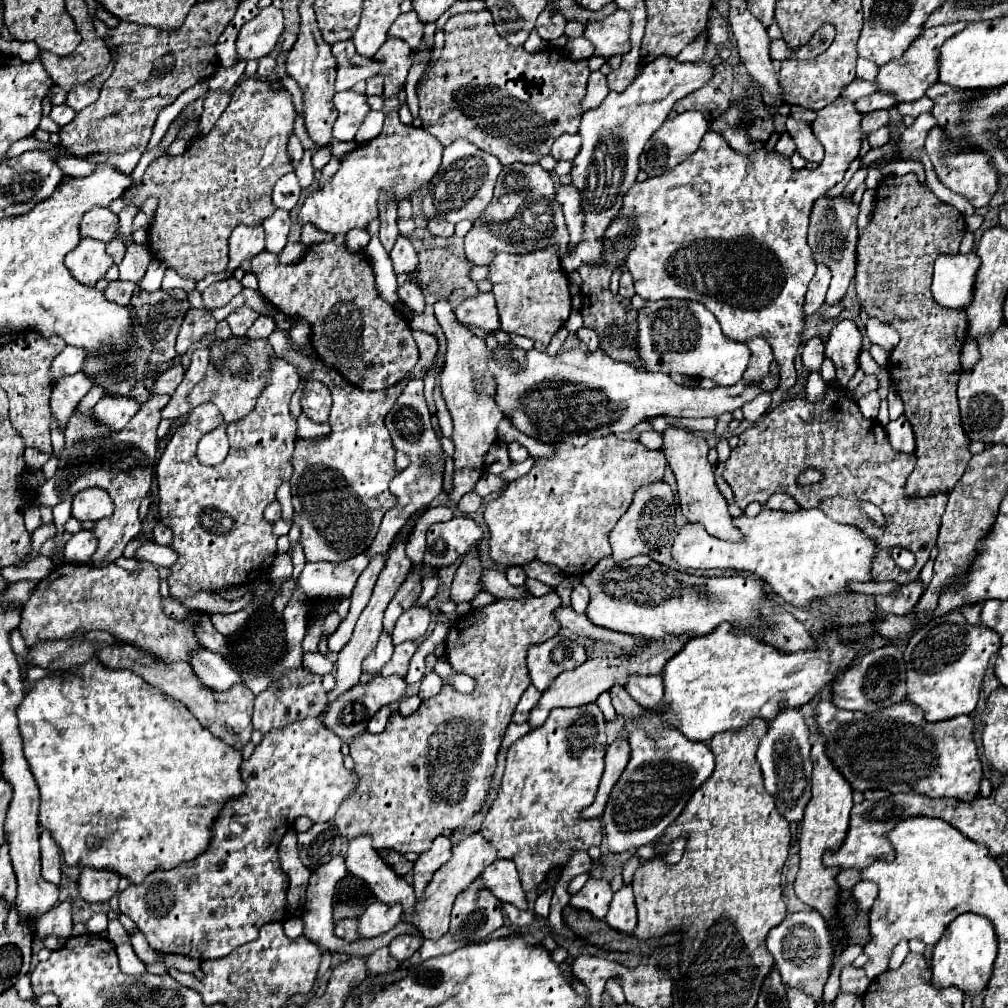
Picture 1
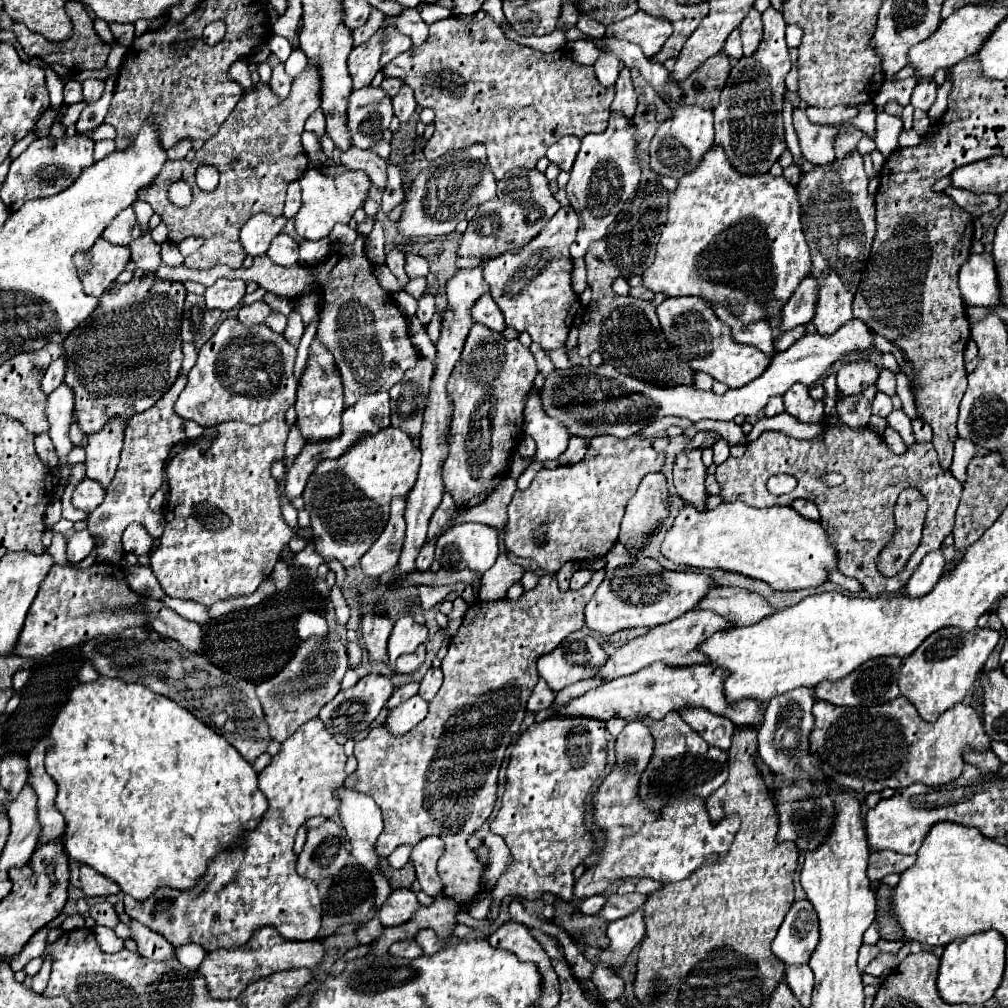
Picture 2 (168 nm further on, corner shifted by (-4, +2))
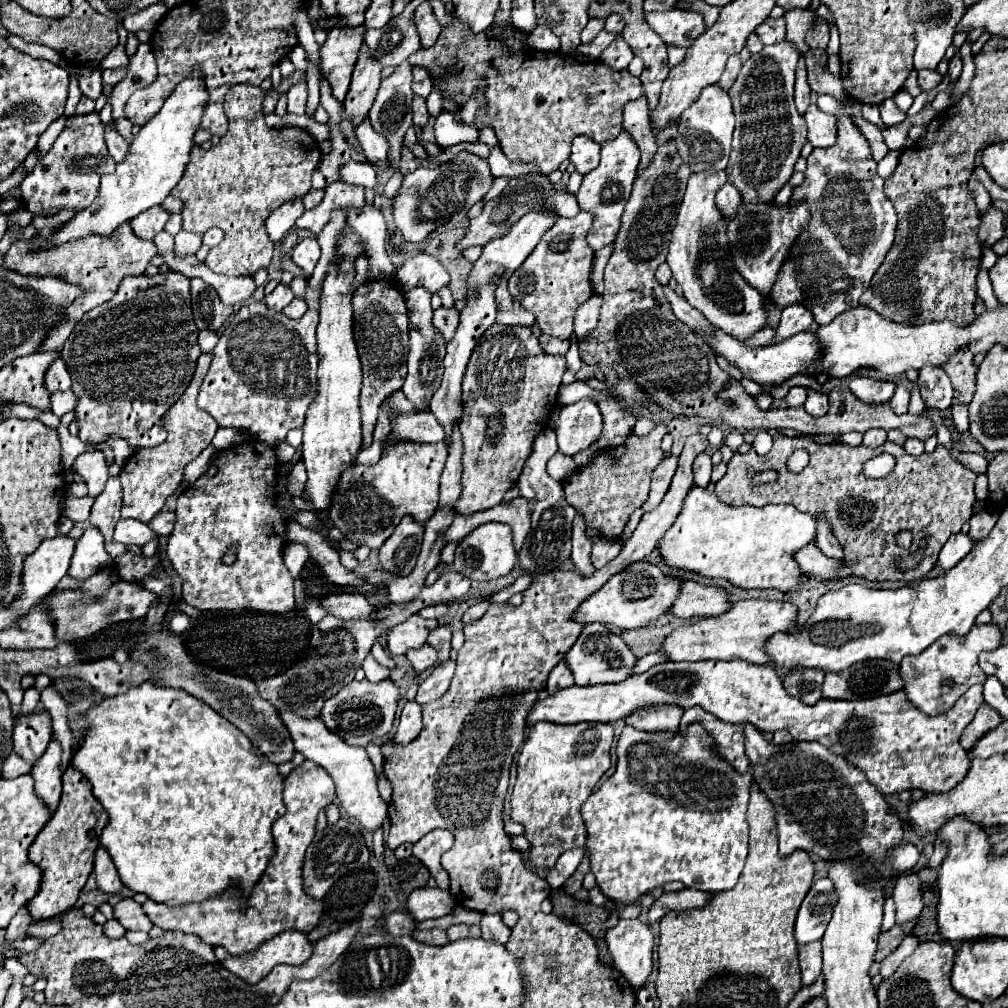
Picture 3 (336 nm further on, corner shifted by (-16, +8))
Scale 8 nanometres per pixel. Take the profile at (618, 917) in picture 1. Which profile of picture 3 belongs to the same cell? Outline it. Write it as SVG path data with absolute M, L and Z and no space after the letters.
M620 920L606 932L606 942L614 956L614 966L632 988L642 988L652 972L654 936L650 926L640 920Z

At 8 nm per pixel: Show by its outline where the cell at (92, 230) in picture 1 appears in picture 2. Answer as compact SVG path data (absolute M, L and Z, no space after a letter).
M124 208L112 222L110 226L106 226L102 238L112 242L112 244L120 244L120 246L126 246L128 242L136 240L140 236L140 228L136 224L136 216L132 212L132 208Z

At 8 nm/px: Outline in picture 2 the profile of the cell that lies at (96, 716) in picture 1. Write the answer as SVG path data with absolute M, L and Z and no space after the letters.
M98 676L98 680L88 682L88 684L76 684L68 700L58 710L56 720L52 722L46 738L52 742L52 746L46 748L46 772L52 776L52 780L58 786L58 796L56 796L54 806L66 818L64 848L68 856L80 864L92 866L96 872L114 880L124 894L136 900L148 898L158 886L170 886L176 890L192 888L196 880L206 872L208 860L214 858L218 850L236 844L240 834L244 830L252 830L268 808L266 796L258 790L256 770L232 748L232 744L228 744L214 730L204 726L196 716L192 716L180 704L140 684L126 684L126 682L120 682L118 678L104 678L104 676Z

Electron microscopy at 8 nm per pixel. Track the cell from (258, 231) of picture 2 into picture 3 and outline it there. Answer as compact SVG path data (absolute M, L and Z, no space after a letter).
M290 200L290 202L284 202L280 208L276 208L270 216L268 216L268 220L266 220L266 230L268 230L268 234L270 234L270 238L274 240L274 242L278 242L278 240L282 240L284 238L284 234L294 226L294 222L302 216L302 212L304 212L304 204L302 204L302 200Z

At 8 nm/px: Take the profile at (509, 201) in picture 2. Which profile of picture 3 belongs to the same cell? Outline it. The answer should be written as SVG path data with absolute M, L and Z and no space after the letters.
M538 174L518 176L518 178L512 178L512 180L510 180L510 184L504 188L504 192L502 192L498 198L488 200L488 202L484 204L482 214L480 214L478 218L470 220L470 226L468 226L468 230L466 230L466 236L458 242L460 252L466 250L466 248L470 248L470 246L484 246L484 244L488 244L490 240L508 234L508 230L512 228L512 224L514 224L516 220L520 220L526 212L534 210L534 208L538 208L538 210L542 210L542 208L544 208L544 210L554 210L554 212L558 212L560 216L566 216L566 218L572 218L572 216L576 216L576 214L580 212L576 198L574 198L572 194L564 192L564 190L556 190L556 188L548 182L546 176L538 176Z

